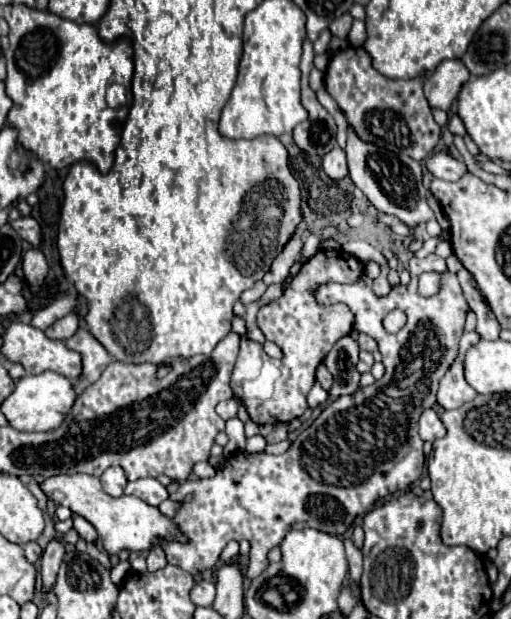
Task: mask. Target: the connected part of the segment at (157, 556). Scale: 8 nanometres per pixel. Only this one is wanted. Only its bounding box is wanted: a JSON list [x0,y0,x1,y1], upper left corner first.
[147,546,167,572]

